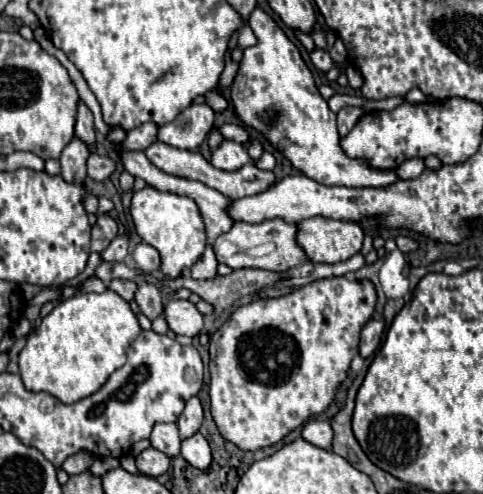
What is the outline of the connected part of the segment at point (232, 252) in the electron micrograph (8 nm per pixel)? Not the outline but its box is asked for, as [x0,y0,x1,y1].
[214,217,310,273]

